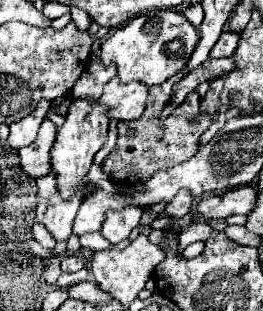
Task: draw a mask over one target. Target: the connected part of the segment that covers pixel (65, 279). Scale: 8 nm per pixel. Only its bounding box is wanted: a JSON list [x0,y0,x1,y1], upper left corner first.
[56,268,88,289]

